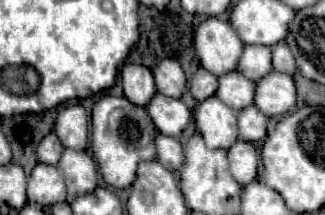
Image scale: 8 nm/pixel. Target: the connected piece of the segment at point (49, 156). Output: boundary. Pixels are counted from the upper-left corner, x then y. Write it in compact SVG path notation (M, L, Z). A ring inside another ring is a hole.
M50 131L36 147L36 155L38 155L38 161L40 163L48 163L48 165L56 165L60 161L60 155L62 155L64 147L62 143L58 141L56 133Z

